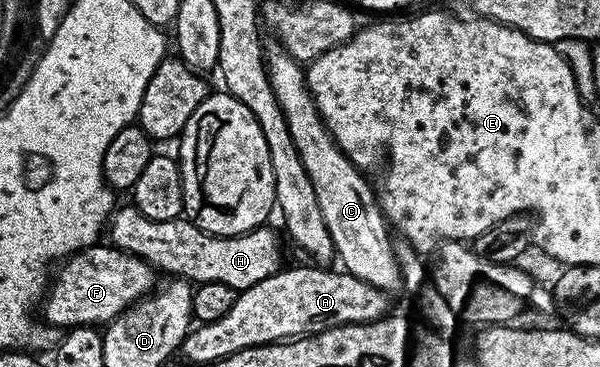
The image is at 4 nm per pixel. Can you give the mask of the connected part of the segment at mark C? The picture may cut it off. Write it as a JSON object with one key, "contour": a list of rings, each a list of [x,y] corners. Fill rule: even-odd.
{"contour":[[[276,50],[273,56],[271,53],[266,63],[270,86],[274,88],[278,106],[282,106],[282,114],[286,114],[290,138],[294,138],[294,146],[300,151],[302,166],[306,166],[306,174],[310,174],[310,182],[314,182],[314,194],[318,194],[318,206],[322,206],[322,218],[326,218],[326,230],[330,230],[339,263],[344,263],[341,264],[343,271],[362,278],[362,282],[370,282],[370,286],[383,292],[399,293],[402,285],[400,267],[392,249],[394,236],[380,209],[377,193],[374,188],[372,192],[364,177],[367,175],[348,159],[324,125],[308,89],[302,64],[283,50]]]}

